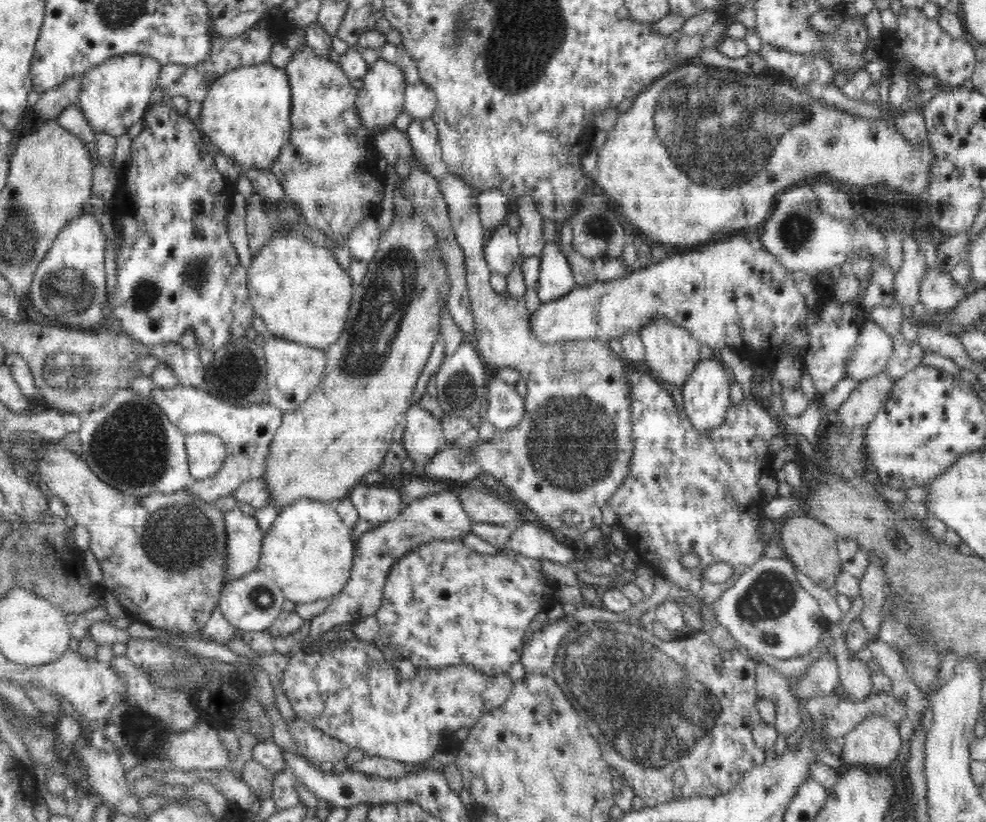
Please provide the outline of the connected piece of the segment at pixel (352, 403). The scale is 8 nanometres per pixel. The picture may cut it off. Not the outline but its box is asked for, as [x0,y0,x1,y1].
[264,212,450,514]

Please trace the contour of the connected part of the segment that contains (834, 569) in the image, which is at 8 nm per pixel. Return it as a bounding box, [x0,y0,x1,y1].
[780,512,841,589]

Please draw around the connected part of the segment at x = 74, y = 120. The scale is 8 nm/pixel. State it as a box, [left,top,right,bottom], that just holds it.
[57,104,100,165]

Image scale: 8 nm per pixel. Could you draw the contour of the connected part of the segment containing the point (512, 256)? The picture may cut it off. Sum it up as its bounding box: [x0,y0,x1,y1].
[484,223,521,276]

